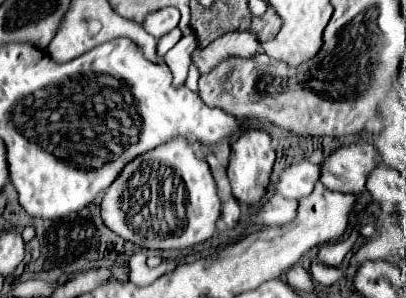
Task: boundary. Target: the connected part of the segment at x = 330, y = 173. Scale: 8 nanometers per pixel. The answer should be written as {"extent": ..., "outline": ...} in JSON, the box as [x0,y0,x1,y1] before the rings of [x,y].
{"extent":[323,143,377,193],"outline":[[[355,143],[333,151],[323,163],[325,187],[341,193],[365,193],[367,177],[377,167],[377,149],[371,143]]]}

